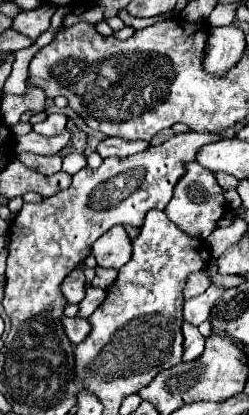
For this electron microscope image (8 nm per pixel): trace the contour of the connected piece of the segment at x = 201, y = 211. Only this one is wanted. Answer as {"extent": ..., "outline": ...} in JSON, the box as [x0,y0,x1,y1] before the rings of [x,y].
{"extent":[164,161,226,241],"outline":[[[192,161],[190,165],[186,165],[186,175],[176,183],[174,197],[168,203],[168,207],[164,209],[164,213],[186,235],[190,235],[190,237],[194,237],[198,241],[204,241],[216,229],[216,221],[226,211],[226,201],[224,201],[224,195],[222,193],[224,191],[216,183],[216,177],[212,175],[212,171],[208,171],[202,165],[198,165],[196,161]]]}

